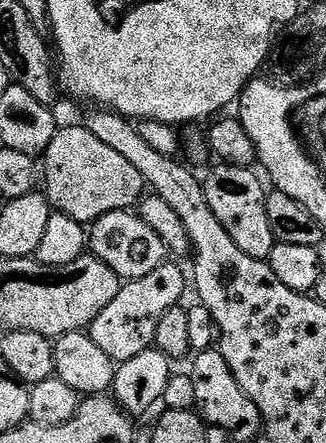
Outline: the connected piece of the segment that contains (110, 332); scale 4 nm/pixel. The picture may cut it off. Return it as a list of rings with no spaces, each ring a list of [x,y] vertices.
[[[167,259],[162,265],[156,267],[154,271],[144,275],[143,278],[127,280],[122,289],[96,315],[96,319],[91,323],[88,330],[92,343],[98,346],[112,358],[116,363],[132,359],[153,346],[156,339],[156,323],[164,311],[172,311],[172,307],[182,305],[186,289],[188,293],[188,277],[182,274],[182,269],[173,260]]]

